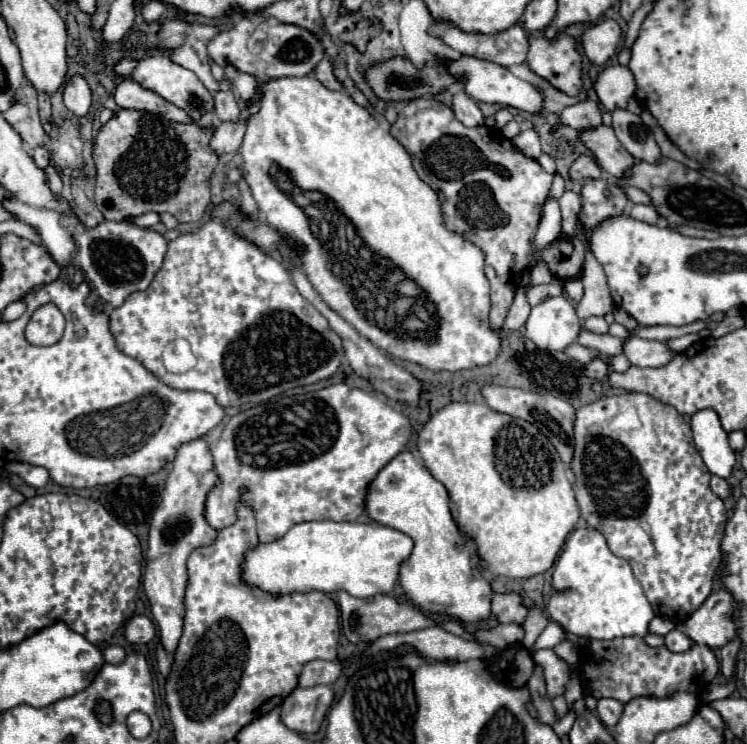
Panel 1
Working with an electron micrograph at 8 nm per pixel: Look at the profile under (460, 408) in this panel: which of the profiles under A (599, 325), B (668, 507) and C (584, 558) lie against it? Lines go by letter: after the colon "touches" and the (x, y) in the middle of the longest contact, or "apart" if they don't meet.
A: apart
B: touches (574, 494)
C: touches (562, 546)

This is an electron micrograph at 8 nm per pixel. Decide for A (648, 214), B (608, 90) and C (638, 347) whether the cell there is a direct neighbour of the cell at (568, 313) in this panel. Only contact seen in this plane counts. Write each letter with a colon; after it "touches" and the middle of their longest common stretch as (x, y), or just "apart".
A: apart
B: apart
C: apart

